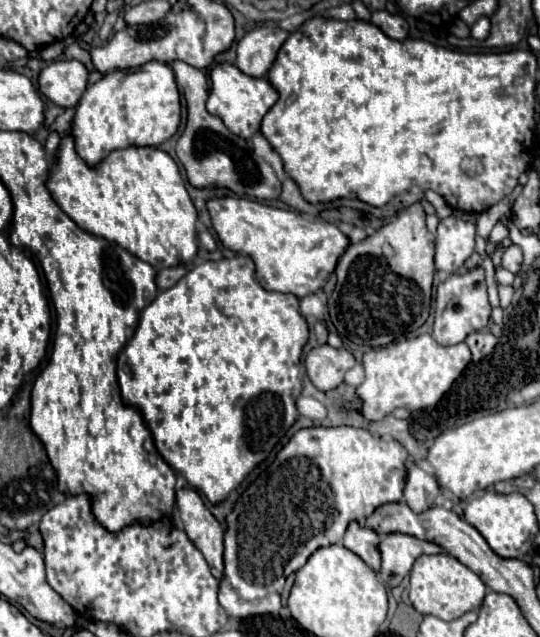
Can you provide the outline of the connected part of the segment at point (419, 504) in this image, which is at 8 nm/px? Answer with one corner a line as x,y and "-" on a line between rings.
408,465
408,479
404,489
404,499
414,513
422,513
434,505
440,489
436,479
420,469
418,465

